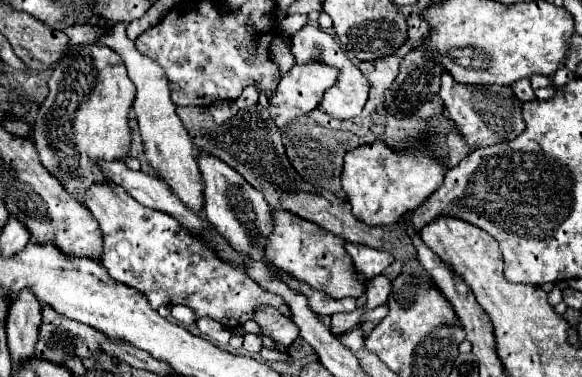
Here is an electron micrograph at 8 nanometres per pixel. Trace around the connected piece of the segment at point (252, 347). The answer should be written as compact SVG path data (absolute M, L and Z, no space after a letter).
M244 332L242 334L242 340L244 340L244 350L248 352L248 354L258 354L258 350L262 348L262 338L258 336L258 334L248 334L248 332Z

